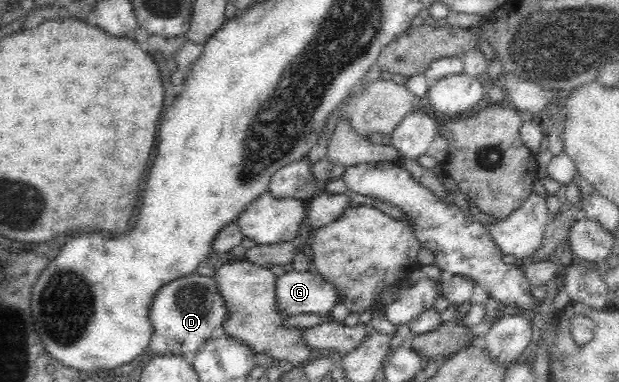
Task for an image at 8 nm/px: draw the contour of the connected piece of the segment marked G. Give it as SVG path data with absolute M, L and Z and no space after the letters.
M292 270L276 279L278 310L295 318L300 313L314 313L329 319L330 311L341 303L336 286L320 273Z

